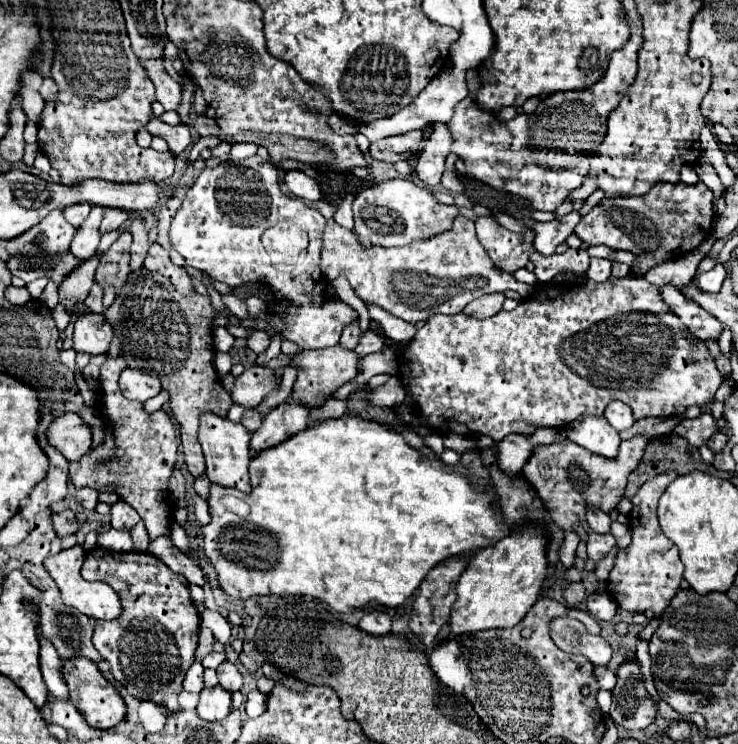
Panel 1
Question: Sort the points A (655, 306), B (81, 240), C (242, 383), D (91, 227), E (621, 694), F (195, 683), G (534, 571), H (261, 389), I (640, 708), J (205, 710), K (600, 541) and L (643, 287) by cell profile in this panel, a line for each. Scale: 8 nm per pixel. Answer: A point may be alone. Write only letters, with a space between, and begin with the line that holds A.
A L
B D
C H
E I
F
G
J
K

